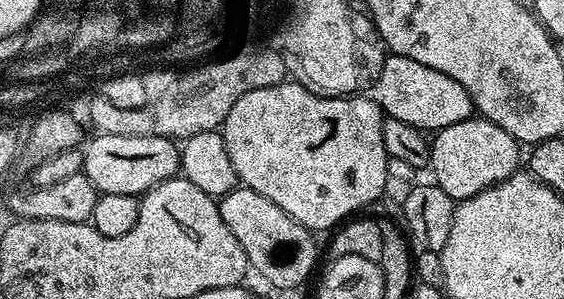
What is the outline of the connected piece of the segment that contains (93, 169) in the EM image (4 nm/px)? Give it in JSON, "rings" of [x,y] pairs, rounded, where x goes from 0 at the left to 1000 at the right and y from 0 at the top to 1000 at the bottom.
{"rings":[[[176,445],[147,498],[145,579],[177,649],[246,659],[319,575],[317,502],[319,488],[300,458]]]}

